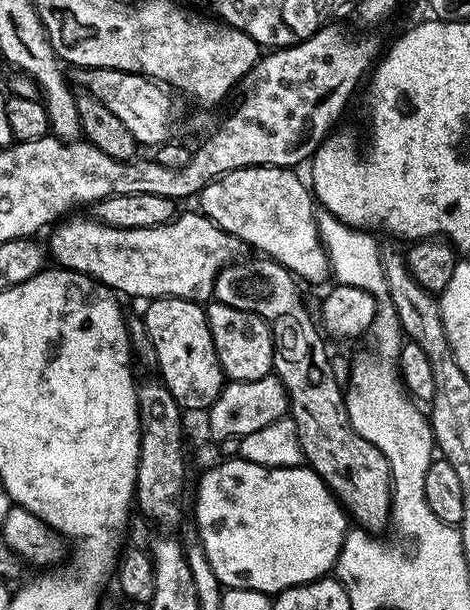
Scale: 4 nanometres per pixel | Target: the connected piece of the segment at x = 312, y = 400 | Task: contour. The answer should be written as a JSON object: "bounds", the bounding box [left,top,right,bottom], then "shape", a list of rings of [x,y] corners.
{"bounds":[213,257,392,533],"shape":[[[254,257],[258,259],[239,258],[228,264],[216,277],[213,298],[219,303],[233,303],[244,305],[246,310],[254,311],[270,324],[270,332],[274,338],[274,369],[273,374],[284,385],[288,400],[288,415],[293,419],[298,430],[298,445],[300,455],[308,464],[311,471],[315,471],[326,482],[326,488],[338,498],[342,510],[351,520],[354,519],[359,528],[367,533],[382,533],[385,527],[392,523],[392,484],[390,482],[390,466],[372,445],[372,441],[364,441],[360,433],[356,433],[350,426],[350,418],[346,412],[343,384],[338,384],[338,375],[330,364],[330,355],[326,352],[326,343],[319,324],[310,316],[298,291],[294,288],[295,276],[286,268],[274,262],[269,257]]]}

